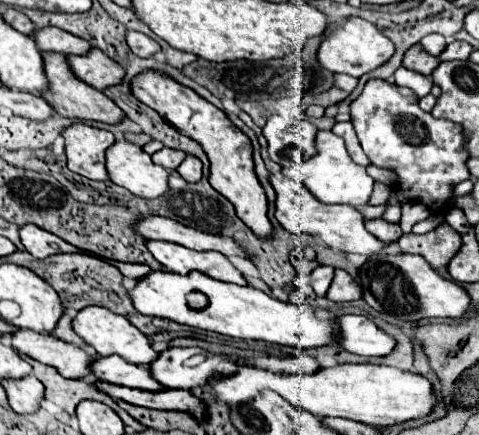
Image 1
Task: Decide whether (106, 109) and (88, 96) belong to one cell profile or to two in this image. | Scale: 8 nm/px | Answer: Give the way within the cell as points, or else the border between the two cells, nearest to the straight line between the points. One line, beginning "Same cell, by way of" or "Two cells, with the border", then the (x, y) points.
Same cell, by way of (98, 99)

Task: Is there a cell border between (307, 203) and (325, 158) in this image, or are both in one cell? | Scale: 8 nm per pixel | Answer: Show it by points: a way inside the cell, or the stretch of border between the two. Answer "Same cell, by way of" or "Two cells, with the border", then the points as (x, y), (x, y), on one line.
Two cells, with the border (294, 181), (306, 185), (310, 193), (313, 193), (314, 197), (322, 203), (346, 204), (361, 209)

